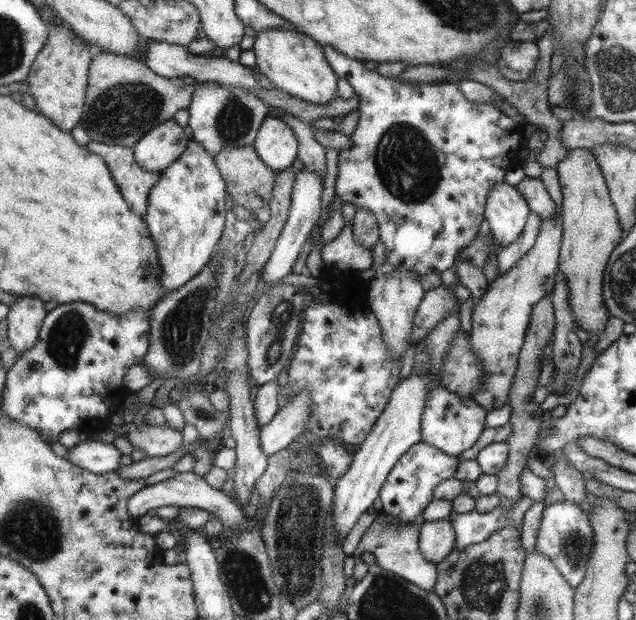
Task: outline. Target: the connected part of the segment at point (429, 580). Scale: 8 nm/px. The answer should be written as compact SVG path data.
M379 512L373 519L372 524L361 536L352 557L355 561L353 567L353 579L361 581L367 573L367 563L361 559L363 553L373 555L373 563L380 569L394 574L396 577L415 585L417 588L429 593L434 591L435 579L437 578L436 568L433 564L427 563L423 554L418 548L418 526L410 525L405 522L404 525L392 525L383 520L383 513Z

